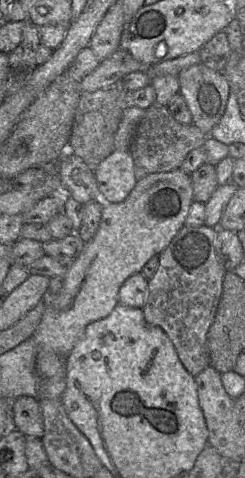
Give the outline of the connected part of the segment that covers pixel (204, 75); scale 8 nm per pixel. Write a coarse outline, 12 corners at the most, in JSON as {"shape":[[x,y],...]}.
{"shape":[[199,63],[179,92],[192,124],[209,136],[229,99],[226,77]]}

